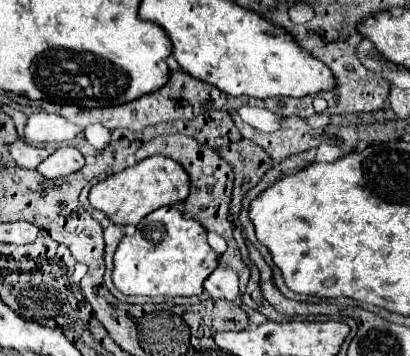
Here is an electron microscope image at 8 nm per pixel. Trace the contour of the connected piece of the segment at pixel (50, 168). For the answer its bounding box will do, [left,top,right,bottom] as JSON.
[37,147,85,179]

